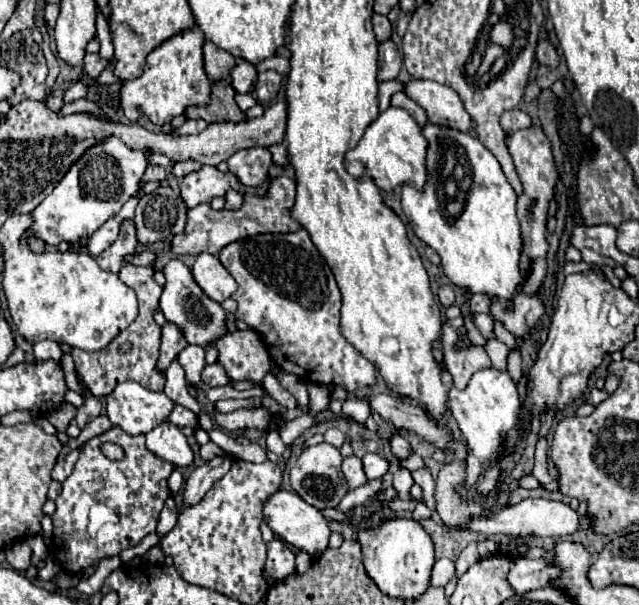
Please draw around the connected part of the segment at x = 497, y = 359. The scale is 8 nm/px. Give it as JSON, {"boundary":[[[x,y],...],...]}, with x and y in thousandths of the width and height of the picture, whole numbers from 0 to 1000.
{"boundary":[[[762,559],[762,565],[759,565],[759,579],[762,579],[765,592],[768,592],[768,602],[772,602],[778,612],[790,612],[797,575],[793,575],[787,565],[775,562],[775,559]]]}

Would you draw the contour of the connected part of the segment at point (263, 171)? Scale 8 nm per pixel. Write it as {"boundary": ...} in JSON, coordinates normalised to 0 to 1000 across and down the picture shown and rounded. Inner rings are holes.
{"boundary":[[[418,241],[374,248],[355,264],[355,269],[358,284],[365,284],[371,298],[390,311],[415,304],[421,294],[421,281],[427,274],[424,251]]]}

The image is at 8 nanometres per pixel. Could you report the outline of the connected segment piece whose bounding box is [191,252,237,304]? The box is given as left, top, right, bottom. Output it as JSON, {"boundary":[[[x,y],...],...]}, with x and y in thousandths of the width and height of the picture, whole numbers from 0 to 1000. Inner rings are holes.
{"boundary":[[[311,420],[305,436],[302,436],[302,460],[305,466],[315,473],[315,479],[336,499],[349,499],[355,493],[365,489],[365,483],[371,479],[371,466],[365,463],[365,456],[349,443],[349,436],[343,433],[340,423],[333,420]]]}

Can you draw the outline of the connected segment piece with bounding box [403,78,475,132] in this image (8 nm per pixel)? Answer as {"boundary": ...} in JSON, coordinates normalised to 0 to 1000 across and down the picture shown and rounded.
{"boundary":[[[640,132],[631,139],[631,152],[646,162],[665,185],[674,205],[690,205],[700,212],[715,212],[731,218],[743,202],[728,185],[715,152],[684,139],[678,132]]]}

